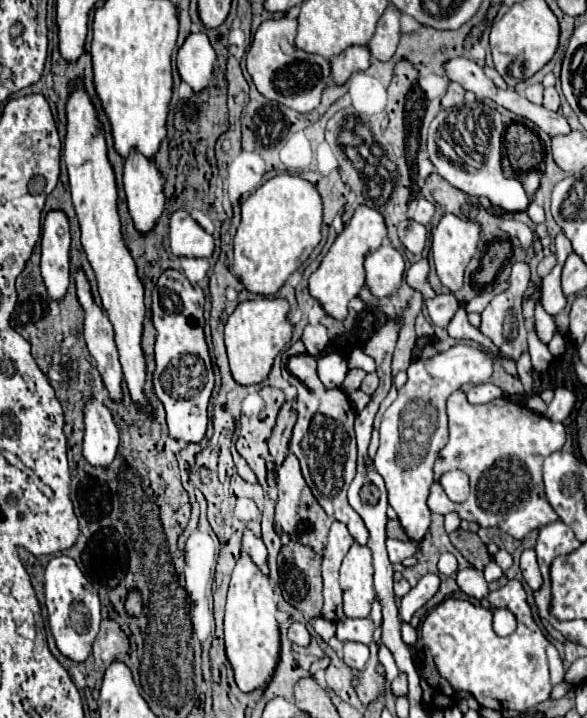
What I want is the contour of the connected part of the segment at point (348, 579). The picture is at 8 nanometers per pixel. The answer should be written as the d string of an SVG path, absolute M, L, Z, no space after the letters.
M352 544L340 566L340 588L344 592L344 614L348 618L368 618L374 590L374 566L368 546Z

